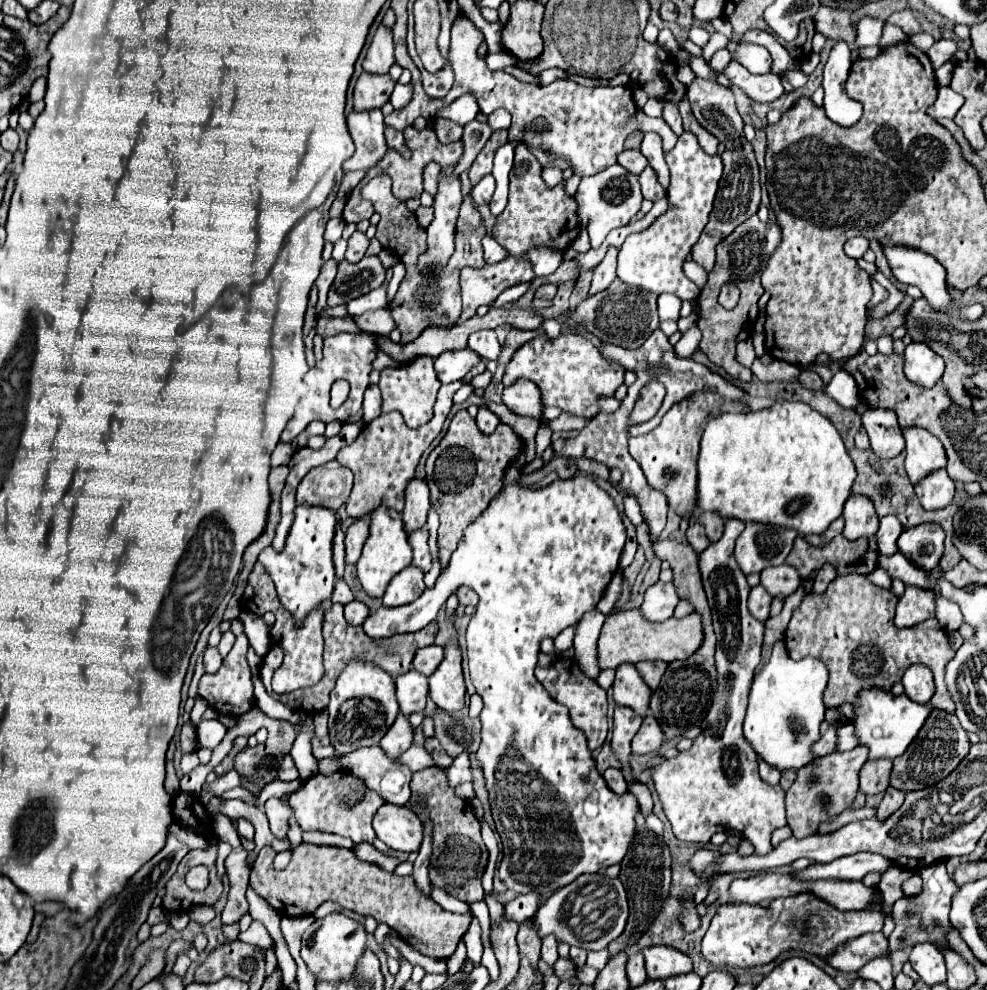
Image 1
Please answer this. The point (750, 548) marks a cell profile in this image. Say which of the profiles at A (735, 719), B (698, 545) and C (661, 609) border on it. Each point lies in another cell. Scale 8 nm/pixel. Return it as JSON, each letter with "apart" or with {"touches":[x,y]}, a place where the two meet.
{"A":{"touches":[734,554]},"B":"apart","C":"apart"}

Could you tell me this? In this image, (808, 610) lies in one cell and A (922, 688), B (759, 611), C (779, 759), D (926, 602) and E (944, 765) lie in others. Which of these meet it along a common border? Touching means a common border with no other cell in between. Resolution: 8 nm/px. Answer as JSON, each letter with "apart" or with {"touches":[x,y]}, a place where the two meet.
{"A":{"touches":[930,671]},"B":"apart","C":{"touches":[812,657]},"D":{"touches":[910,626]},"E":{"touches":[944,711]}}

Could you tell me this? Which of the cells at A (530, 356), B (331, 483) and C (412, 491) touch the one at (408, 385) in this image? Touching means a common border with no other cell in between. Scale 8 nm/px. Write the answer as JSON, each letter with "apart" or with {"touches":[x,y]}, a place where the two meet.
{"A":"apart","B":"apart","C":"apart"}

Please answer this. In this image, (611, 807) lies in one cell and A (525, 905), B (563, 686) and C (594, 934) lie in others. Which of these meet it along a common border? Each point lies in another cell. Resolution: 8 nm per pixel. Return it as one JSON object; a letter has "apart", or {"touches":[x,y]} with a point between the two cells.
{"A":{"touches":[530,892]},"B":{"touches":[562,705]},"C":{"touches":[578,878]}}

